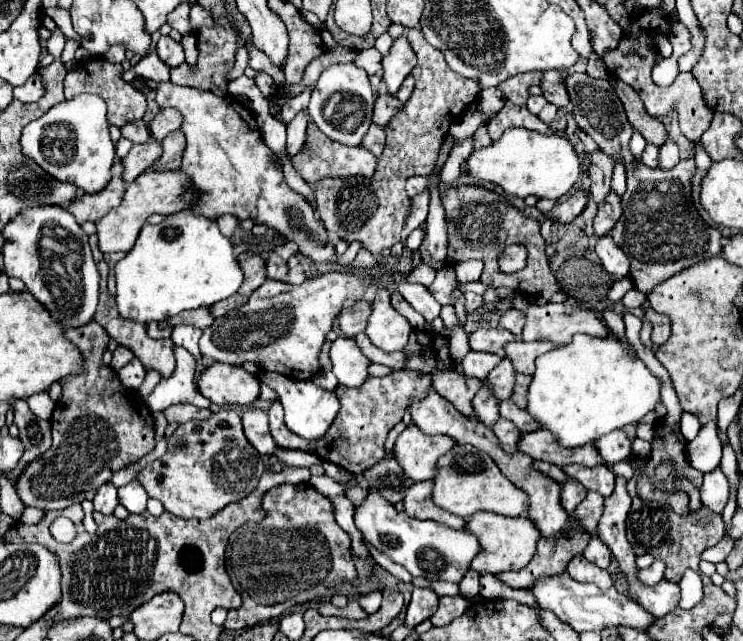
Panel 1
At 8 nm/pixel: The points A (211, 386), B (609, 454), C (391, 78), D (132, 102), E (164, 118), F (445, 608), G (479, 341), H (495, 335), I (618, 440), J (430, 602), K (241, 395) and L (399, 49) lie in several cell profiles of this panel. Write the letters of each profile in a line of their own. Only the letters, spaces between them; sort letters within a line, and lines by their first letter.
A K
B I
C L
D
E
F
G H
J

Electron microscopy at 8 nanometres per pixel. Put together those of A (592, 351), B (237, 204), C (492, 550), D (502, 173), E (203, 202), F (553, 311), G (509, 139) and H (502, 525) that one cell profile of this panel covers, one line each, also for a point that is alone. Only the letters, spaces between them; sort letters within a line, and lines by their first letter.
A
B E
C H
D G
F

